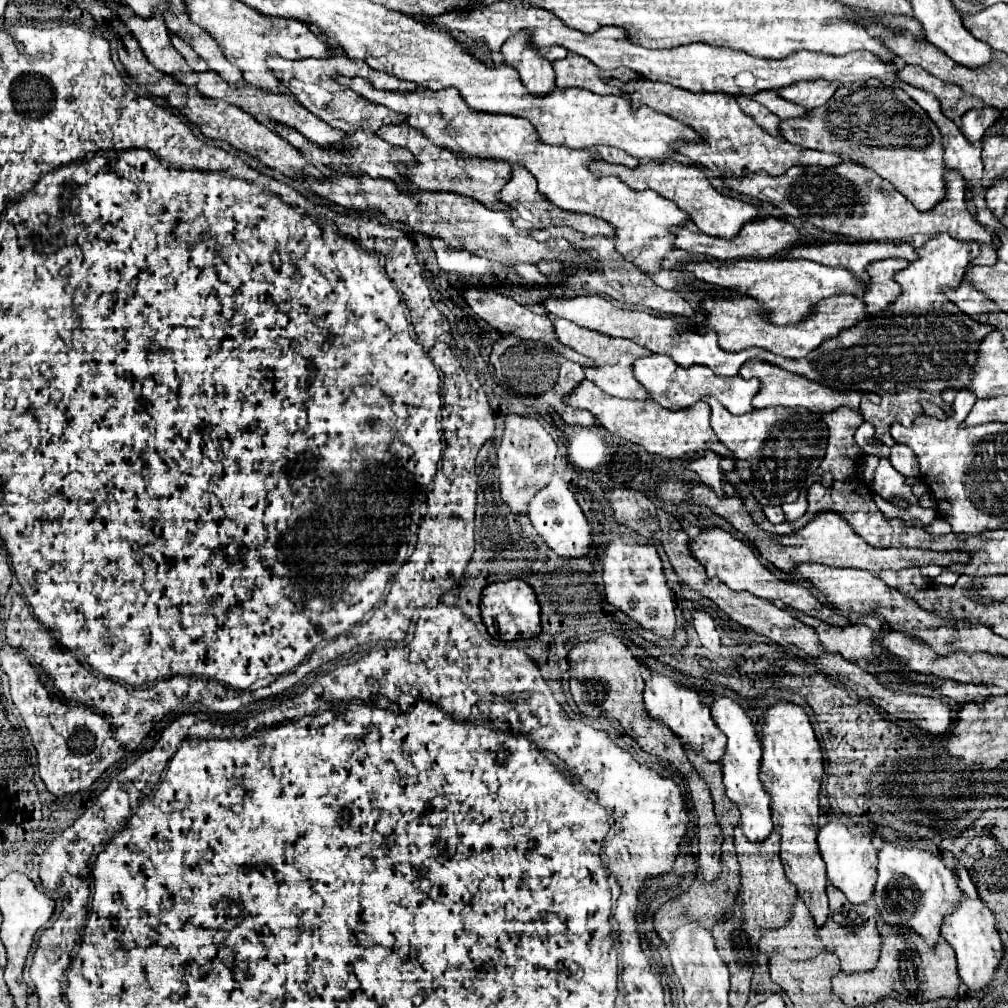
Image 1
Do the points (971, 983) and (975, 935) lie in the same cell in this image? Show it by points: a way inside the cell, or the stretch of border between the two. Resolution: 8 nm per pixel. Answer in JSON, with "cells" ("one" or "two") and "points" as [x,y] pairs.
{"cells":"one","points":[[970,978]]}

